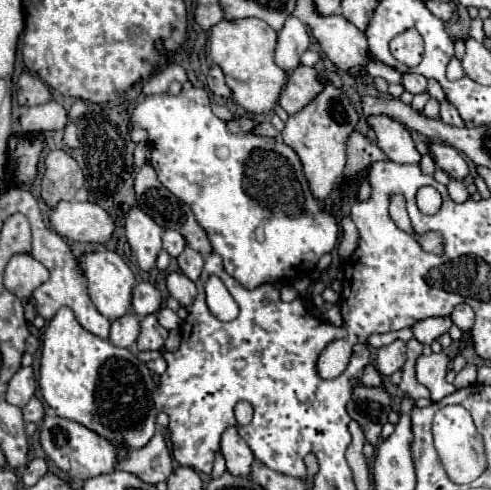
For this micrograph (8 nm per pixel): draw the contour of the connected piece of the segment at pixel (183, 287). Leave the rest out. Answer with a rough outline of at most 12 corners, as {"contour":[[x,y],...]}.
{"contour":[[169,272],[167,290],[181,306],[197,296],[193,280]]}

